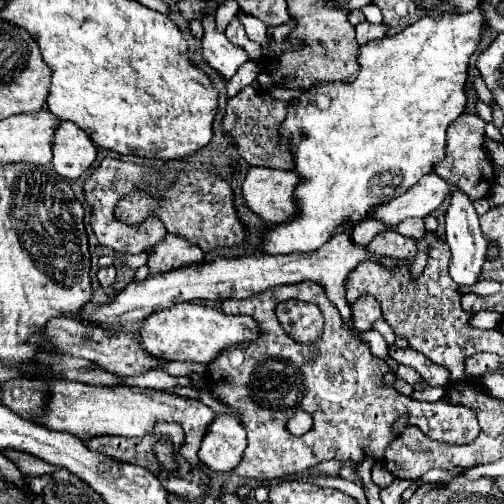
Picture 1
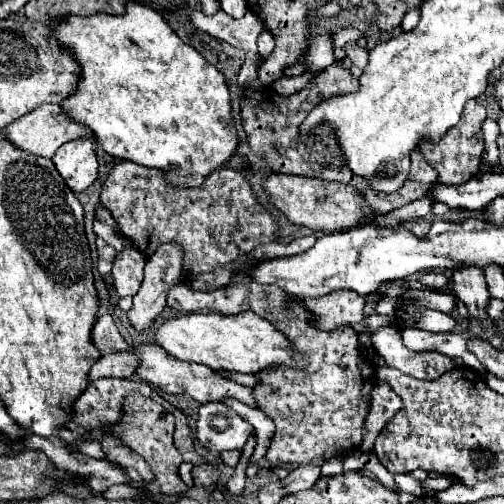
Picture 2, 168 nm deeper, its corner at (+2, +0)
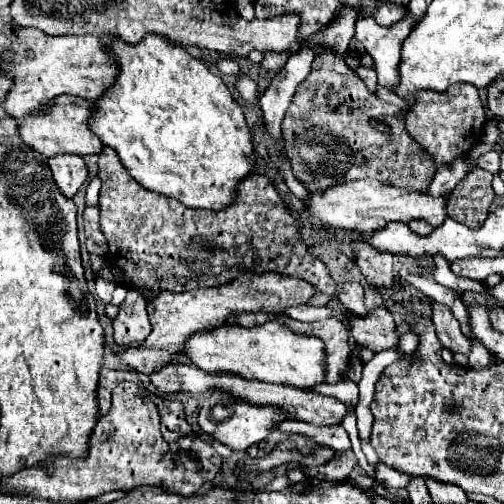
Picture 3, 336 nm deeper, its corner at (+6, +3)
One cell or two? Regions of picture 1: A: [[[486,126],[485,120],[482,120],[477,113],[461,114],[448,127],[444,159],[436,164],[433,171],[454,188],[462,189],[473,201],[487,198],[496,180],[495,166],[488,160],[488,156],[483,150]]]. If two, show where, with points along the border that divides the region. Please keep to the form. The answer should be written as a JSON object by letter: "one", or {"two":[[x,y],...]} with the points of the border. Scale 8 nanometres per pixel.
{"A":"one"}

